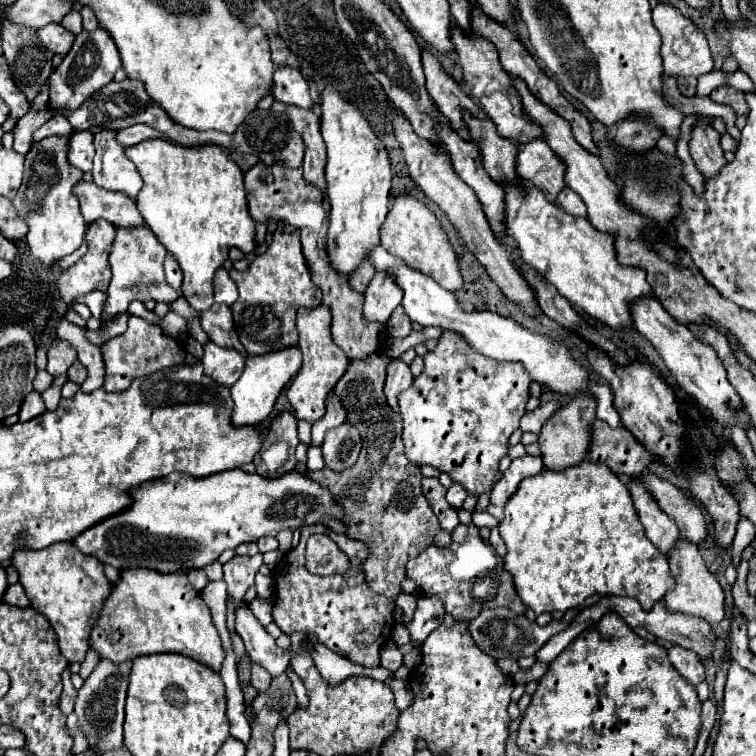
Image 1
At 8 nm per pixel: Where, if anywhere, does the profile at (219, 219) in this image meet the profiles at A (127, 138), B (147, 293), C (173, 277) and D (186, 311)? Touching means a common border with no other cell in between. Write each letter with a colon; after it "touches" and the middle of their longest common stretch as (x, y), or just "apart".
A: touches (146, 139)
B: touches (157, 237)
C: touches (178, 266)
D: touches (189, 304)

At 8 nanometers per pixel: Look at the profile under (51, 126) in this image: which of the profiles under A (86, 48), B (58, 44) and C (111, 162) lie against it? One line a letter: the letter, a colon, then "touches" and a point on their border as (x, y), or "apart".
A: touches (60, 113)
B: apart
C: apart

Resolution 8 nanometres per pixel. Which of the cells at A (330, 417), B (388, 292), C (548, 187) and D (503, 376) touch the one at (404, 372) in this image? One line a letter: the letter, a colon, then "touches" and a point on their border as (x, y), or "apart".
A: apart
B: apart
C: apart
D: touches (401, 392)

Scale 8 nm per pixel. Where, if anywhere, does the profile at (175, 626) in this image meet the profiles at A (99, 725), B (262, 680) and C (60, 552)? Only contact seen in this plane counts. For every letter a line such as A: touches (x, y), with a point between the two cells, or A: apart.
A: touches (115, 662)
B: apart
C: touches (97, 616)

